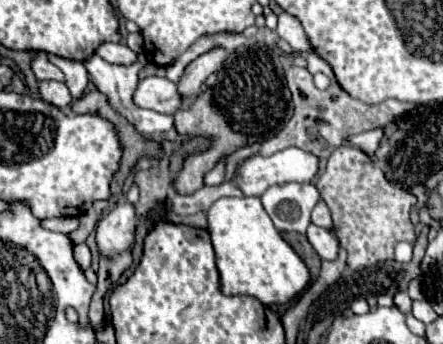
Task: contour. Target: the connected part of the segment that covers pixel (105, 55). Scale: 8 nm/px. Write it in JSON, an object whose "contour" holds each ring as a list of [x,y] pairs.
{"contour":[[[105,42],[95,50],[97,56],[101,56],[103,60],[111,62],[111,64],[133,64],[135,62],[135,52],[129,50],[125,44],[115,44],[115,42]]]}

